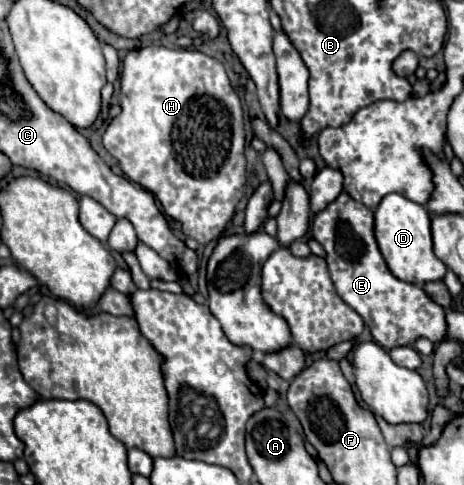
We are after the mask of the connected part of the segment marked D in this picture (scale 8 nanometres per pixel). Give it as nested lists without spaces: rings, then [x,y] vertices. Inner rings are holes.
[[[387,194],[377,210],[375,210],[375,240],[379,250],[391,270],[403,282],[411,282],[423,286],[425,282],[441,280],[447,272],[447,266],[433,254],[433,240],[431,240],[431,218],[429,212],[409,198],[401,194]]]

